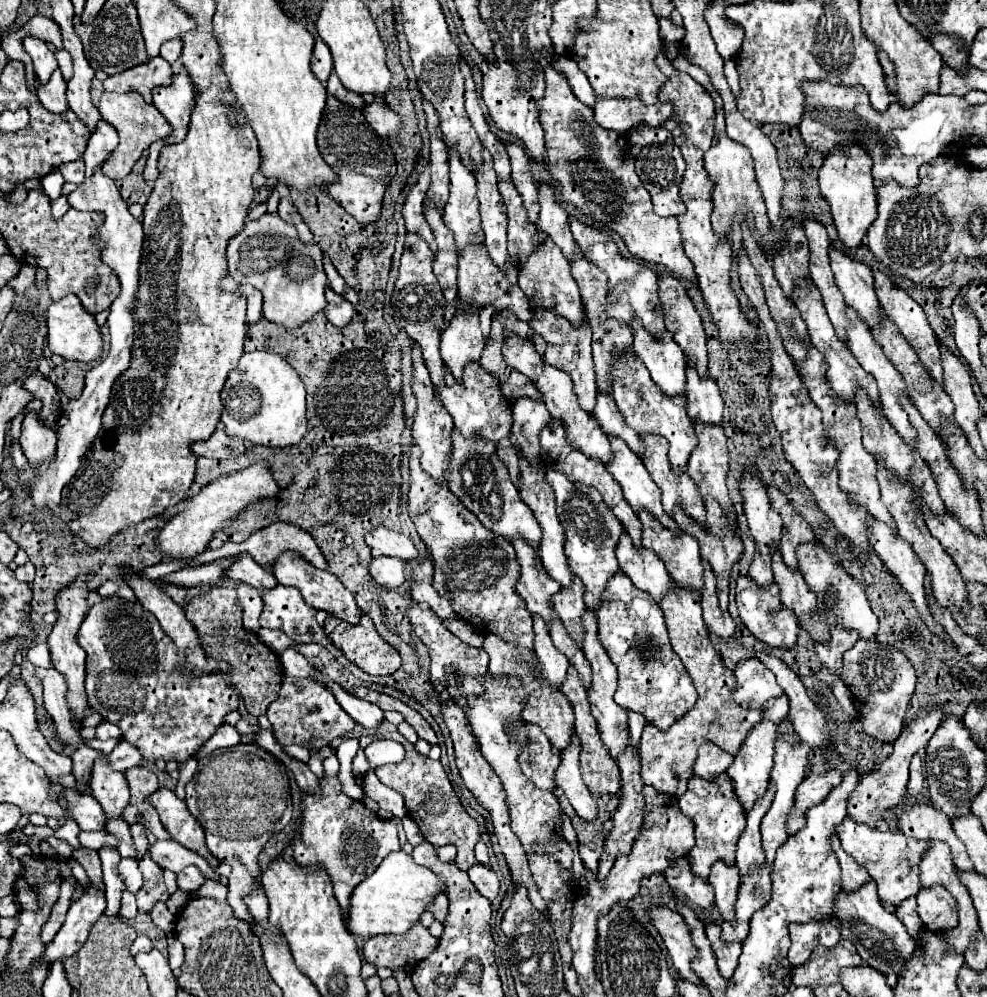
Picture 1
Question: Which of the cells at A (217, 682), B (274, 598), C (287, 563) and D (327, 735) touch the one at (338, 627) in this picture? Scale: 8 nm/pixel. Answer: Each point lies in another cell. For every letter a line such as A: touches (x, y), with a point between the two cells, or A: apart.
A: apart
B: touches (325, 632)
C: touches (345, 620)
D: apart

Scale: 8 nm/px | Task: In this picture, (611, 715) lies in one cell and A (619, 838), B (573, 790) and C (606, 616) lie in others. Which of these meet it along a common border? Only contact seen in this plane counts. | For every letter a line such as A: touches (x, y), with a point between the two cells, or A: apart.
A: touches (621, 752)
B: apart
C: touches (611, 661)

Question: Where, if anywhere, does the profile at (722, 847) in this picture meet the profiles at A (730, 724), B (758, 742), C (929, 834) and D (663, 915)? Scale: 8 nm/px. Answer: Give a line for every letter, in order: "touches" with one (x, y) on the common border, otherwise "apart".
A: touches (685, 787)
B: touches (734, 792)
C: apart
D: apart

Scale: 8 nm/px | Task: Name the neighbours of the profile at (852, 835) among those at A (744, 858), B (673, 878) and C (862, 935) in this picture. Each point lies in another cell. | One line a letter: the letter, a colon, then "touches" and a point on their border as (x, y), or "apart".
A: apart
B: apart
C: touches (877, 890)

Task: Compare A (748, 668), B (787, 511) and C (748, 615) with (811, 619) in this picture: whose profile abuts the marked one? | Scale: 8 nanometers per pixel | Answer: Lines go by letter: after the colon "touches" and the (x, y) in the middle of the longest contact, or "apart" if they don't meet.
A: apart
B: touches (786, 563)
C: touches (786, 607)

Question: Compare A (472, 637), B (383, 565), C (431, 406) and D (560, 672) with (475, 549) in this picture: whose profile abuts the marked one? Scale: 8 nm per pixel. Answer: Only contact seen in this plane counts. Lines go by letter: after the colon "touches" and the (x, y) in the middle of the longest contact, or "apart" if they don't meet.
A: touches (471, 625)
B: apart
C: touches (422, 467)
D: touches (533, 632)

